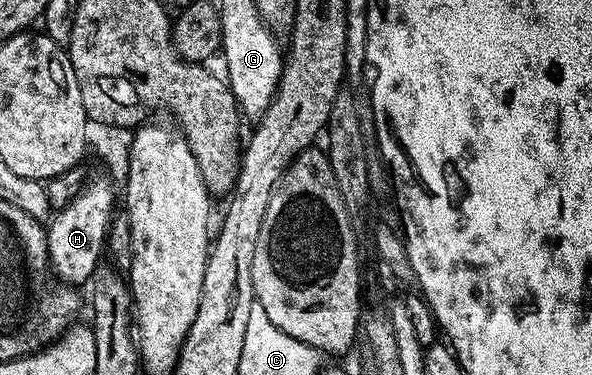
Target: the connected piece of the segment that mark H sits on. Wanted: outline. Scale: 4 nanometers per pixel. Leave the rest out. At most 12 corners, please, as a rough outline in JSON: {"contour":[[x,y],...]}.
{"contour":[[87,179],[46,228],[49,271],[82,286],[100,267],[115,185]]}

